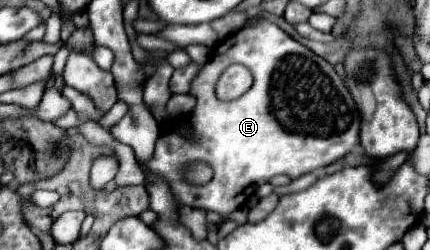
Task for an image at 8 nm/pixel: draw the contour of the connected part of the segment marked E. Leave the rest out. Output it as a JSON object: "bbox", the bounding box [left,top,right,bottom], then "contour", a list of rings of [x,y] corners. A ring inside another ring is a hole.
{"bbox":[140,19,360,223],"contour":[[[260,19],[254,27],[240,29],[238,33],[230,35],[222,45],[218,45],[214,49],[214,57],[202,67],[198,77],[194,79],[190,95],[194,95],[198,101],[190,115],[196,139],[186,141],[178,133],[162,133],[160,141],[156,143],[154,159],[140,167],[144,171],[154,171],[160,177],[168,179],[172,191],[184,205],[214,211],[222,217],[222,223],[228,219],[232,211],[242,207],[254,195],[254,191],[270,177],[286,175],[294,181],[304,173],[312,173],[342,159],[360,143],[360,113],[336,69],[326,59],[322,59],[302,43],[294,41],[278,25],[266,19]],[[232,63],[246,65],[252,71],[254,85],[240,99],[224,103],[214,95],[214,85],[220,73]],[[198,161],[208,163],[212,167],[214,177],[210,179],[210,183],[192,185],[186,181],[188,167]]]}

